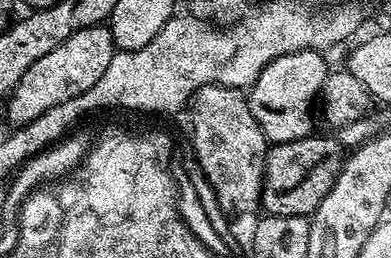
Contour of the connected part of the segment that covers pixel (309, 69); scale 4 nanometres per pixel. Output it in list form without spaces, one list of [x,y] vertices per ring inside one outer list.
[[[303,48],[275,56],[258,74],[246,95],[250,114],[262,126],[266,138],[272,144],[285,144],[313,135],[312,103],[317,103],[324,86],[324,77],[330,71],[330,65],[324,61],[325,53],[315,48]]]

